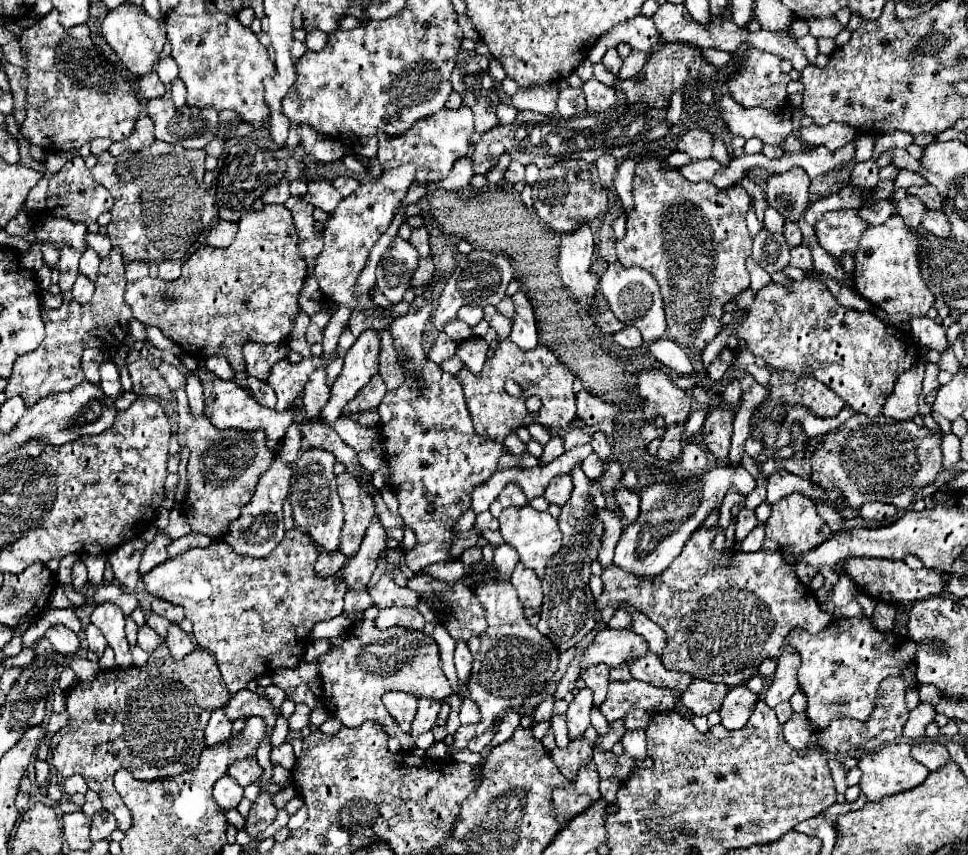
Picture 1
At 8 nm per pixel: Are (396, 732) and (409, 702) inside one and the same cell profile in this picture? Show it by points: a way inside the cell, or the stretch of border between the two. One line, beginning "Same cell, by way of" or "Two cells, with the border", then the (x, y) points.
Two cells, with the border (410, 734), (404, 733), (396, 721), (392, 719), (382, 701), (382, 697), (387, 692), (401, 691), (414, 694), (419, 698)

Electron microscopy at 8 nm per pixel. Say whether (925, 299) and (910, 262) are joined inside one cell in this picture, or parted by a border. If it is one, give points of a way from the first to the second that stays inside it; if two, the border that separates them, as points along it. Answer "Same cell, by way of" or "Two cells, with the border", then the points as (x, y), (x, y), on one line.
Same cell, by way of (925, 292)

